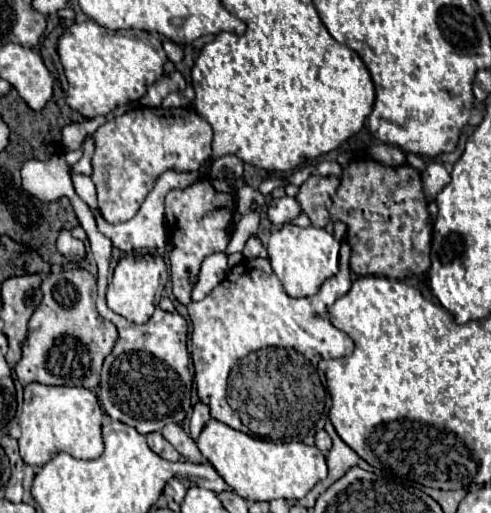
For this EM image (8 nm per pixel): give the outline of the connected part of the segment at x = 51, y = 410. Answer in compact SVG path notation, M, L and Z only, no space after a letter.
M29 383L19 419L19 453L27 465L45 465L57 453L69 453L75 459L97 459L103 453L101 439L103 411L93 391L83 387L49 387Z

